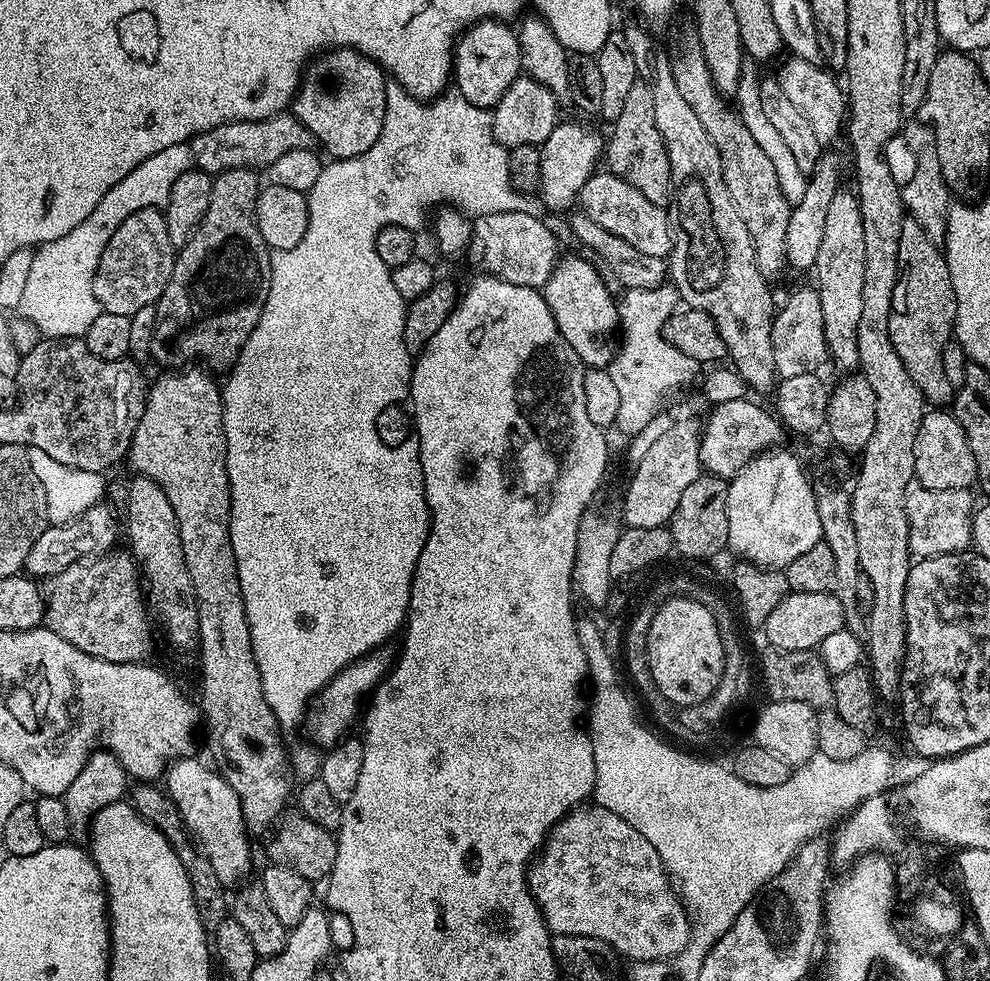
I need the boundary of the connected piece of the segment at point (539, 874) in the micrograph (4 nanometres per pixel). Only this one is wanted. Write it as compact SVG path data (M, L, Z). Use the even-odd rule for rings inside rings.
M595 802L573 808L548 831L544 847L531 861L528 889L553 936L586 934L586 938L602 938L602 942L609 944L623 959L625 956L628 962L671 961L692 939L688 910L664 868L658 850L654 850L630 822Z

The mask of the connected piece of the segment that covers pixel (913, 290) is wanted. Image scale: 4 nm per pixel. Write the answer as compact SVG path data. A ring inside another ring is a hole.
M905 218L902 222L902 235L898 238L898 270L900 271L894 286L892 313L890 314L890 342L894 350L898 350L898 358L902 358L902 366L906 366L906 374L914 378L914 386L932 406L948 406L954 400L954 385L946 378L946 370L942 370L942 354L944 347L953 339L956 327L956 299L954 286L950 282L948 260L944 257L941 245L918 226L918 222Z

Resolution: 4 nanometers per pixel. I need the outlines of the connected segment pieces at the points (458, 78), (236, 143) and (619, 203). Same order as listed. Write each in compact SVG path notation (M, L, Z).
M482 18L477 24L466 29L454 49L454 88L466 98L466 102L474 102L474 106L495 108L502 94L510 90L510 86L521 75L520 38L515 27L507 28L500 18Z
M291 114L271 116L265 120L239 120L222 126L214 126L214 130L206 130L193 136L190 141L193 165L201 172L219 174L235 168L251 168L267 170L270 162L278 162L282 154L290 154L290 150L312 148L314 137L310 130L302 126L302 122Z
M597 171L582 186L578 197L579 211L585 212L602 230L618 234L630 246L642 250L642 254L654 254L654 258L665 258L672 251L672 226L668 222L667 211L661 205L650 202L630 182L622 182L613 172Z

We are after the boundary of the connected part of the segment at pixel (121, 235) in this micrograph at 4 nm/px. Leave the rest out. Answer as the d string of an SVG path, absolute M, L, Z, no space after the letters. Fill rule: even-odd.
M159 208L138 210L138 214L130 214L110 242L106 242L106 250L102 250L102 258L98 258L98 270L94 270L94 298L98 298L101 309L110 314L133 316L142 306L153 306L159 300L162 290L166 290L166 282L170 282L170 274L174 270L177 249L172 246L172 239L166 230L166 218Z

